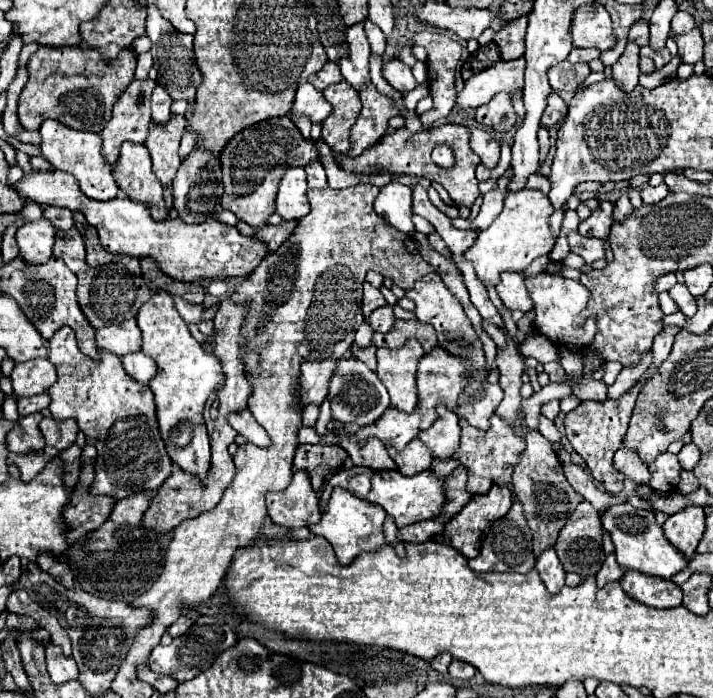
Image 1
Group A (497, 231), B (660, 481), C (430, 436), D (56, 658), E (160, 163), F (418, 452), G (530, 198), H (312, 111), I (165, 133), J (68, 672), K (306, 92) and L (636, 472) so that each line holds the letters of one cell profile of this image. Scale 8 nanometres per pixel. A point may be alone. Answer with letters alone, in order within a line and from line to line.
A G
B
C
D J
E I
F
H K
L

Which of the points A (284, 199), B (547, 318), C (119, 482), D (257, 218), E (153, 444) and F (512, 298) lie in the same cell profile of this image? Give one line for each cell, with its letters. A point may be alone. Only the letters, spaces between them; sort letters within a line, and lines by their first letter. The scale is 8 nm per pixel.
A
B
C E
D
F

